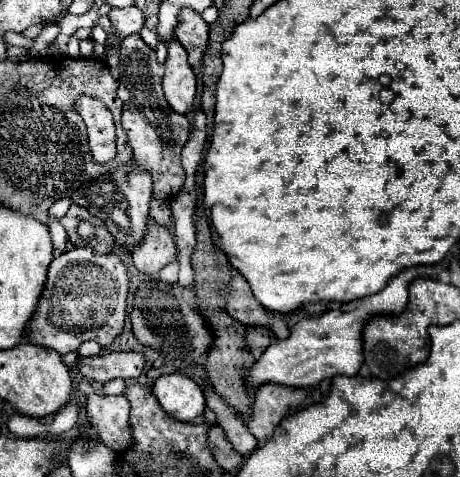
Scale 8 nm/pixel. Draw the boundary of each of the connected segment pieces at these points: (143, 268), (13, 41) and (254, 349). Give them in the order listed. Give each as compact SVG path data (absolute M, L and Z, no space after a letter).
M149 218L145 238L133 250L133 262L137 270L149 276L157 276L157 272L175 258L177 258L177 248L173 236L165 226Z
M13 30L5 32L5 42L7 42L9 46L23 46L23 48L31 48L31 46L33 46L33 40L27 40L27 38L23 38L21 34L17 34L17 32L13 32Z
M249 326L249 332L247 332L247 348L249 352L259 358L271 344L273 344L275 336L269 328L265 326Z

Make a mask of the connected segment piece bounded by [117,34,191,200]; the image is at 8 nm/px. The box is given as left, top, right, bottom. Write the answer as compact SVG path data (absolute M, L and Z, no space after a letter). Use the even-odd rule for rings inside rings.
M131 34L121 42L119 52L119 90L117 96L123 100L123 128L129 136L133 156L153 176L153 196L171 200L183 186L185 172L181 166L181 148L189 140L191 124L183 114L169 108L161 80L165 66L157 62L155 50L149 48L139 34Z

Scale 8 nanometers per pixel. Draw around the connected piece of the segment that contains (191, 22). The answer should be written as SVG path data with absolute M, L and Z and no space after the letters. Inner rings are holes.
M183 8L179 12L179 22L175 26L175 38L189 52L189 64L193 68L201 66L201 58L207 48L207 30L209 30L209 24L201 18L199 12L191 8Z

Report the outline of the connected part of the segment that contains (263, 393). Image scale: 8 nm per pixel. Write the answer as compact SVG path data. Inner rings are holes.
M261 384L255 394L253 402L253 416L247 422L249 432L259 440L265 442L277 428L277 424L295 412L299 404L305 400L305 388L289 388L283 384Z

